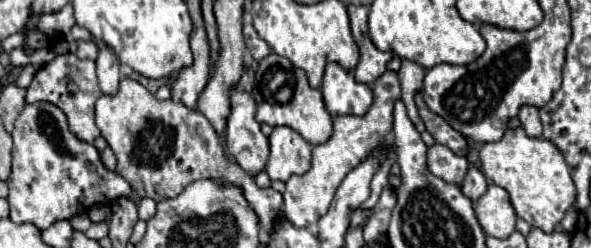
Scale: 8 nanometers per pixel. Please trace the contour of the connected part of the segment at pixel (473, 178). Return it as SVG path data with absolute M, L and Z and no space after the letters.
M471 166L469 172L467 172L467 178L463 180L461 190L463 190L463 194L465 194L471 202L477 202L477 200L485 194L485 190L487 190L485 176L483 176L475 166Z

